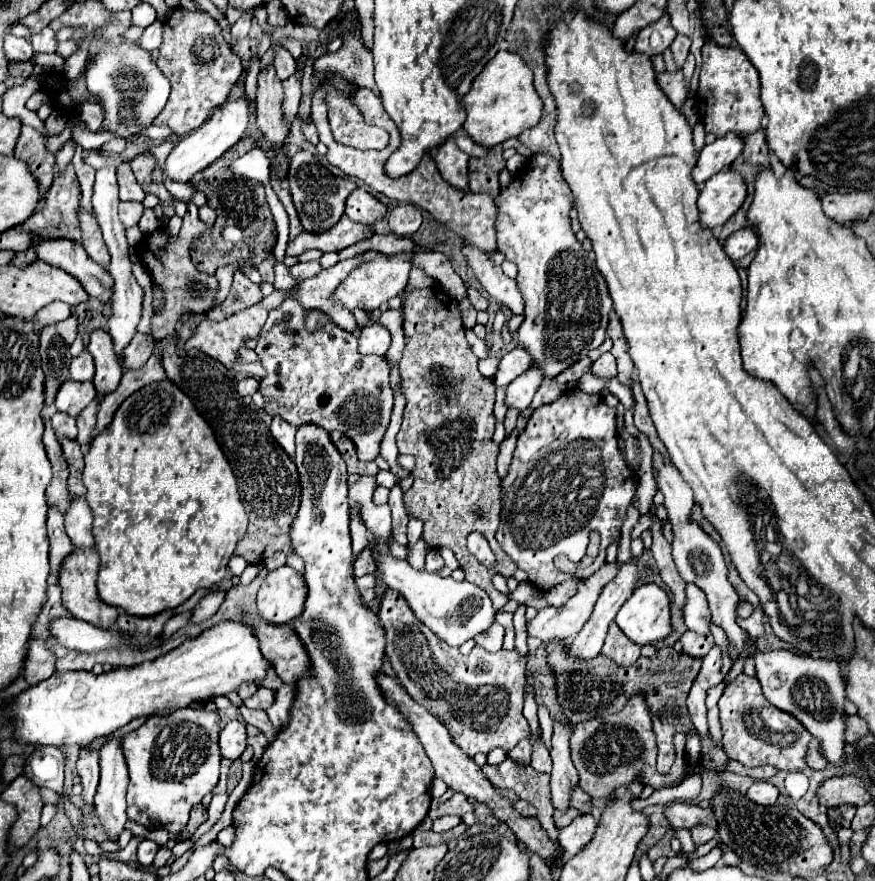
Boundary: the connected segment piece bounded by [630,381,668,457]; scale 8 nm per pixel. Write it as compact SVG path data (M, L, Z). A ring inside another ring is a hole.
M638 381L630 389L632 389L632 395L634 395L634 425L636 425L636 429L648 435L654 451L658 451L664 457L668 457L666 449L664 449L664 443L660 441L660 437L656 433L656 427L654 427L654 423L650 419L650 413L648 413L648 407L646 407L646 399L644 399L644 393L642 393Z

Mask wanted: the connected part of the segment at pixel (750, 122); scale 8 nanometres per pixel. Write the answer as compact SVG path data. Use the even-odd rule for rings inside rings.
M710 37L706 39L702 47L698 105L706 133L714 133L716 137L724 137L730 131L738 135L750 135L760 127L764 107L760 101L758 71L738 47L720 47Z

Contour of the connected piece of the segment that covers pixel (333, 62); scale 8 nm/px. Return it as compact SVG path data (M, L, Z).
M350 31L342 37L344 45L330 55L322 55L316 59L314 69L326 71L326 73L340 73L346 79L354 77L354 81L362 87L370 87L378 97L380 92L374 85L374 65L372 65L372 53L366 51L360 43L358 31Z

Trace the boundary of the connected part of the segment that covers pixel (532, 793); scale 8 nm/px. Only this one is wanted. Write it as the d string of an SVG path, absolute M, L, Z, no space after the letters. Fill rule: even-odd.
M506 759L502 765L484 765L484 775L490 779L490 783L500 789L512 789L520 799L530 801L538 809L538 821L548 831L548 837L552 841L558 841L558 829L552 821L552 801L550 801L550 777L544 773L538 773L530 765L520 765L512 759Z

